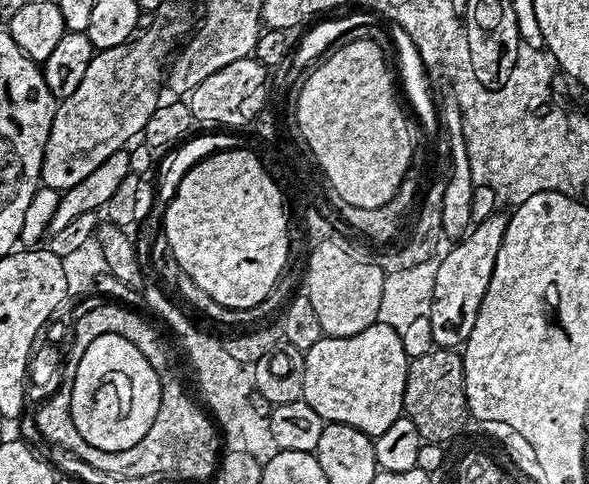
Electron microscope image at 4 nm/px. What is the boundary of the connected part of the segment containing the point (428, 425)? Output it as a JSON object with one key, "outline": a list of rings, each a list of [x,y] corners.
{"outline":[[[434,349],[426,353],[426,357],[418,357],[409,362],[404,390],[404,415],[414,421],[423,442],[441,445],[448,445],[448,442],[470,423],[464,356],[459,350]]]}

